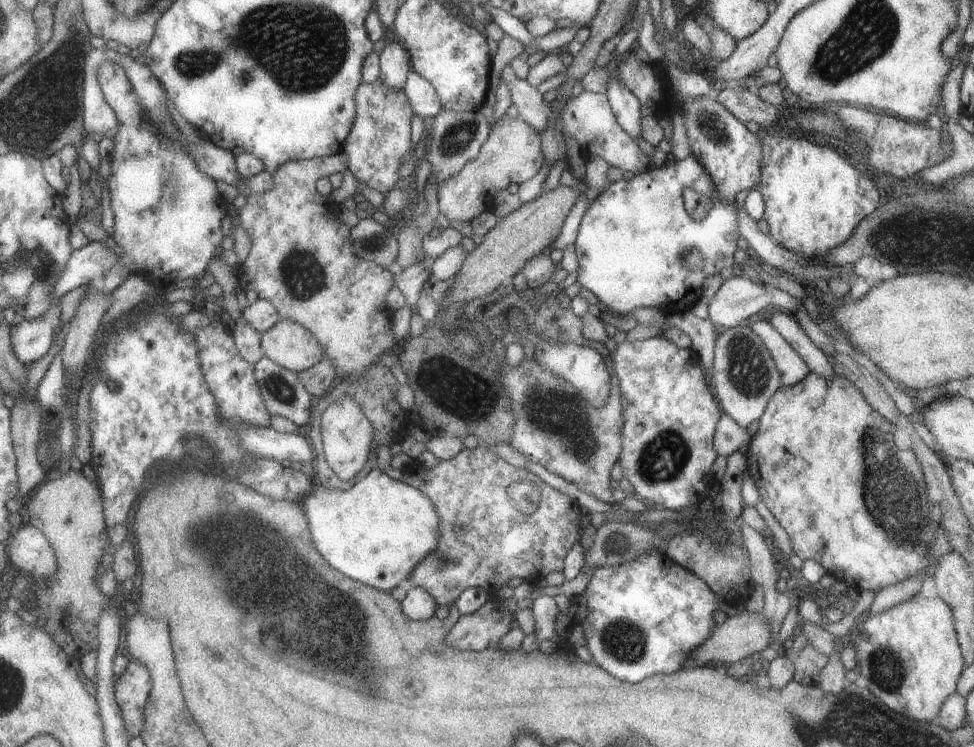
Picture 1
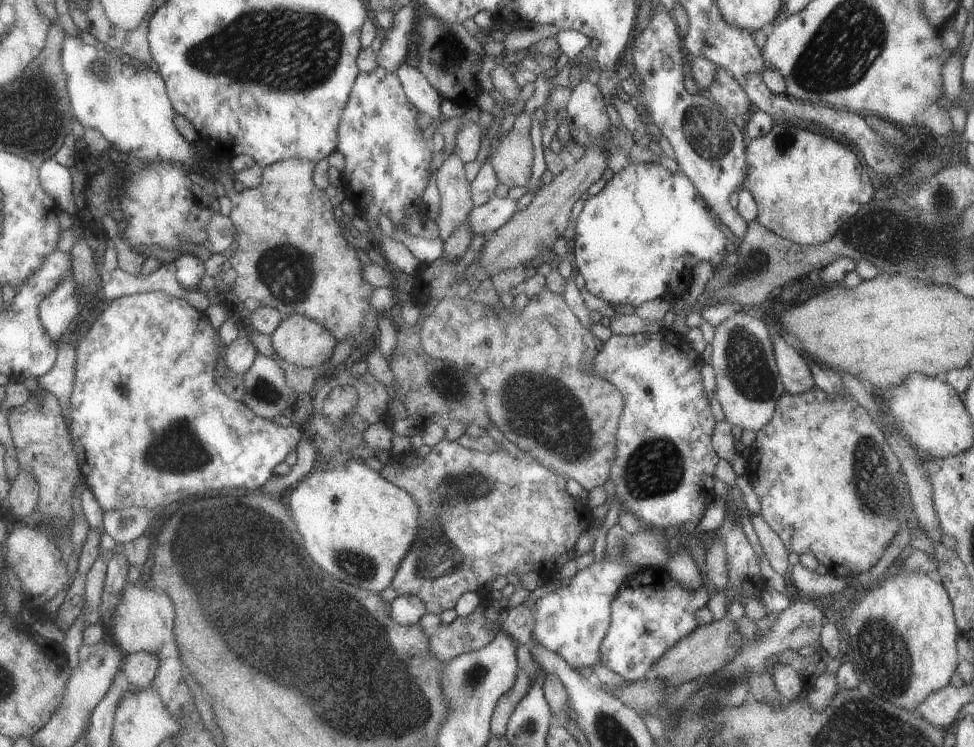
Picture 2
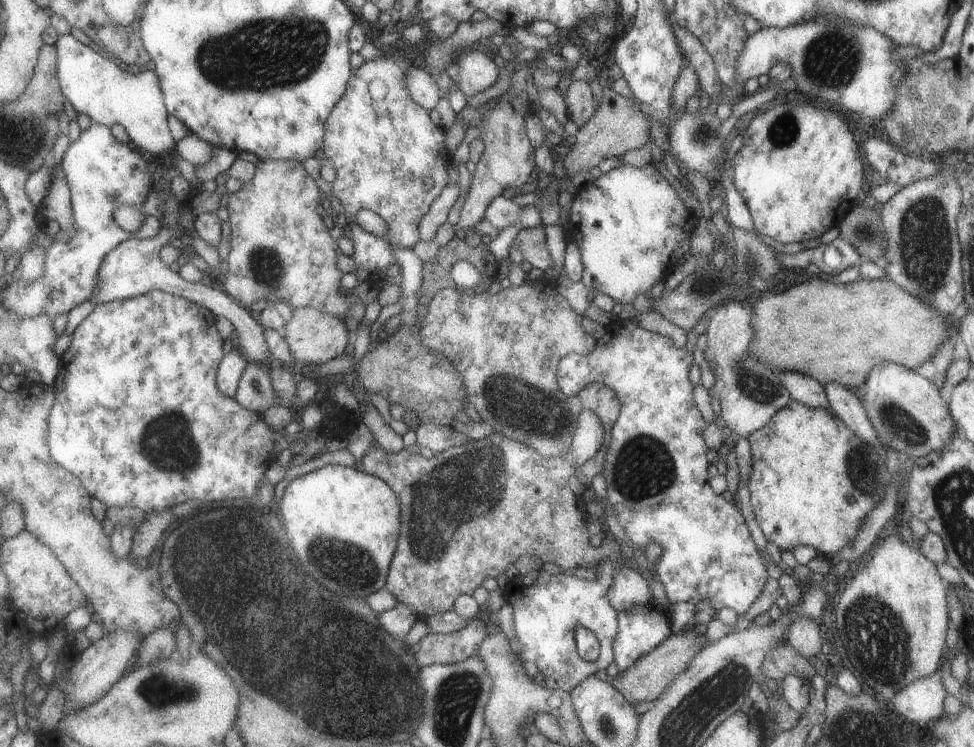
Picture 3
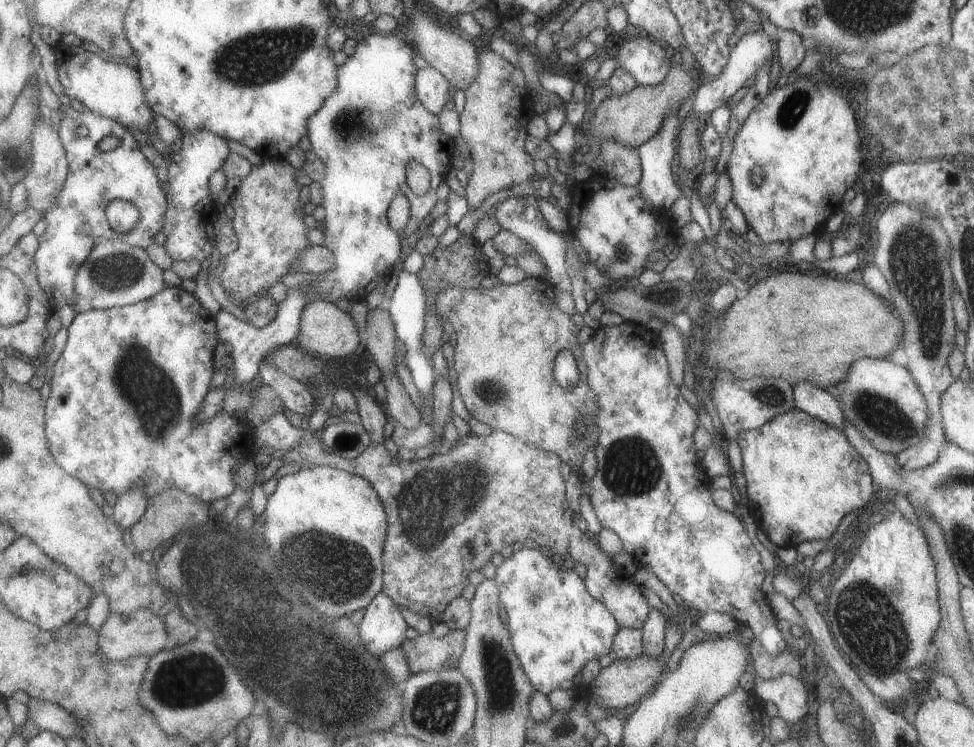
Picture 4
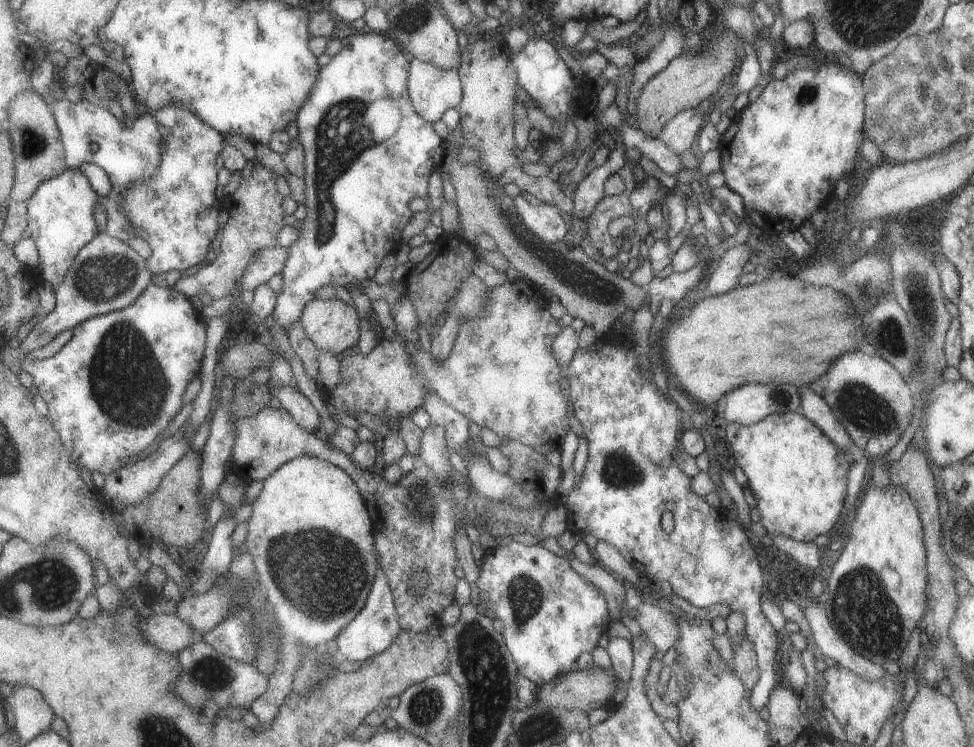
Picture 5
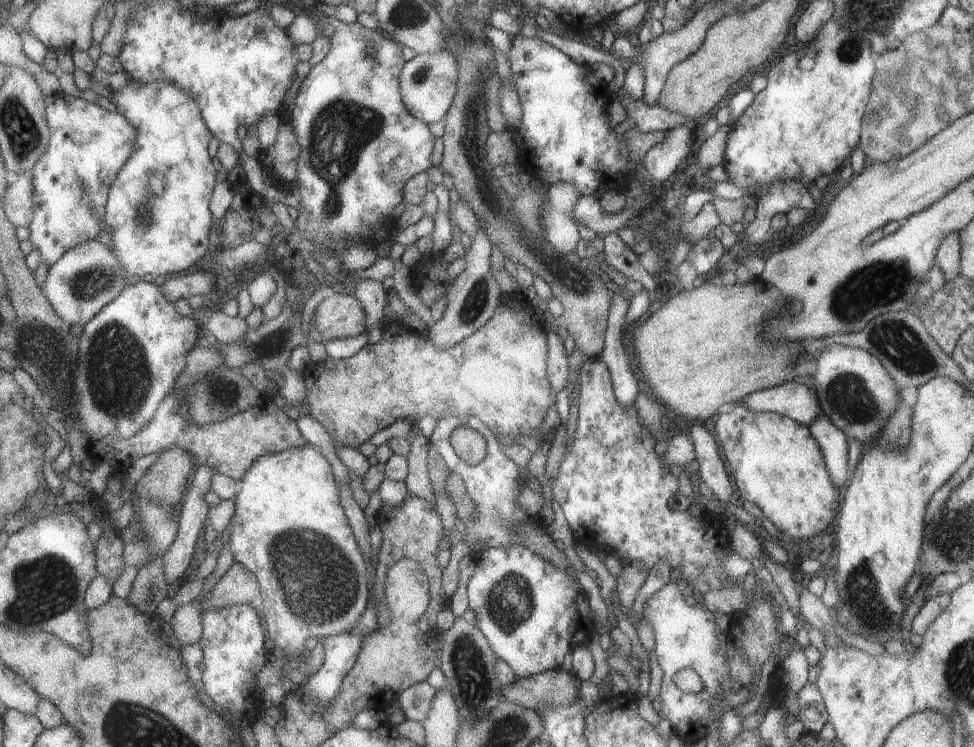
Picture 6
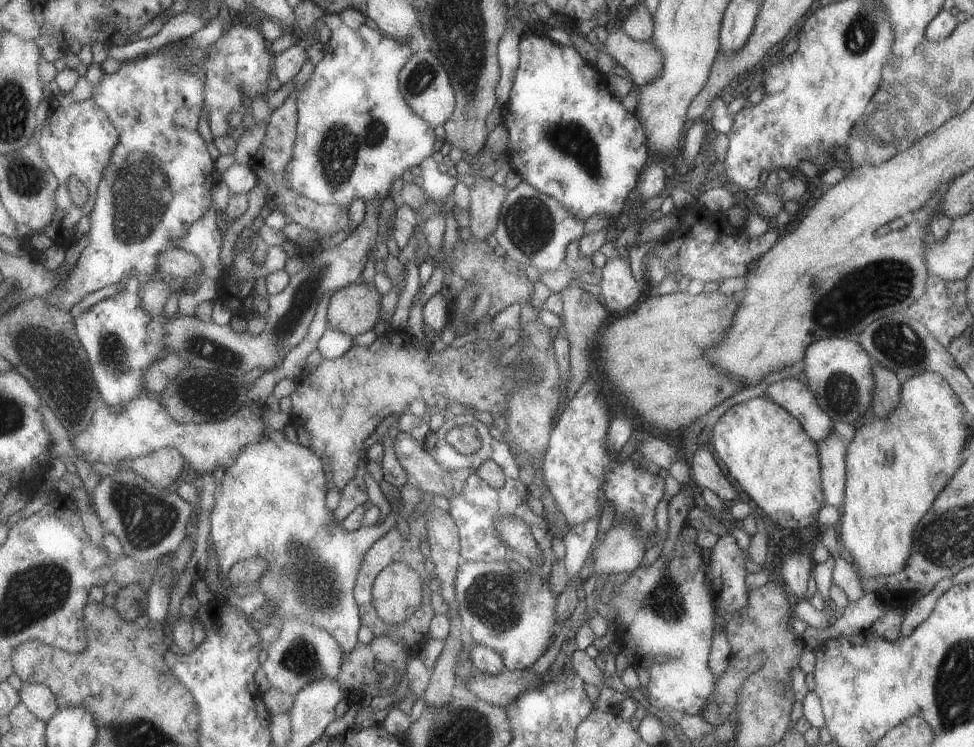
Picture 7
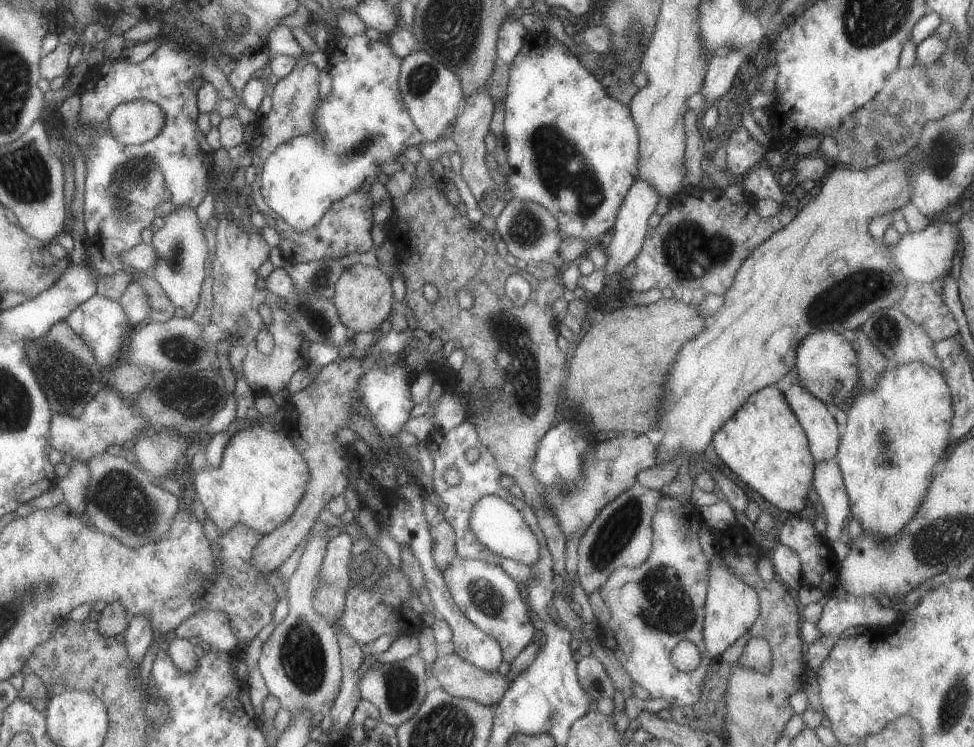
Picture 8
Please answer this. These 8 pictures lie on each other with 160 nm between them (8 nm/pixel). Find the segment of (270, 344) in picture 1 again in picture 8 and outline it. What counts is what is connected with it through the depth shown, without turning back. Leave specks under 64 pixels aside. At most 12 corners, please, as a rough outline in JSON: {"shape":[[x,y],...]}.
{"shape":[[349,266],[333,300],[354,333],[386,329],[393,282],[380,267]]}

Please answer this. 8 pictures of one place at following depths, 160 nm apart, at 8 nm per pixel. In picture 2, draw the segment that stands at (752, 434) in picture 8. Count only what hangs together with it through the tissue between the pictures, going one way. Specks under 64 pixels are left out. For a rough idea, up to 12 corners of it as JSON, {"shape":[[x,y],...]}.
{"shape":[[784,392],[743,469],[788,552],[847,580],[912,508],[867,410]]}

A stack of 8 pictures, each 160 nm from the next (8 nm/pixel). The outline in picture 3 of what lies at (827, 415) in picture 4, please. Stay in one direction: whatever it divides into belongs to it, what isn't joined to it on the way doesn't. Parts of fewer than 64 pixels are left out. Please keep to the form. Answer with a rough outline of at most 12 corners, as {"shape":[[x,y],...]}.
{"shape":[[779,372],[792,400],[830,408],[824,388],[811,376]]}

